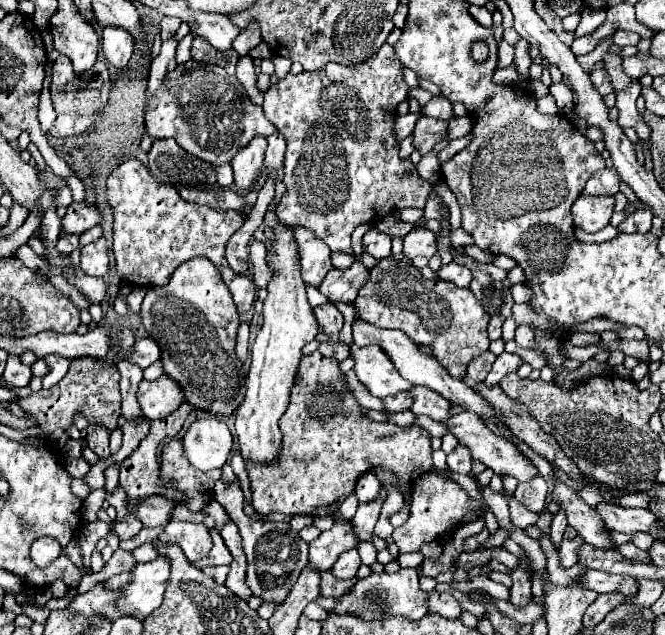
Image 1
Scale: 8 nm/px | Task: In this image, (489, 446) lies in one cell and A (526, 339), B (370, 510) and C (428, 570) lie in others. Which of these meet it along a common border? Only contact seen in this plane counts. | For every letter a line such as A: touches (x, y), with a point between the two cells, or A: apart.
A: apart
B: apart
C: apart

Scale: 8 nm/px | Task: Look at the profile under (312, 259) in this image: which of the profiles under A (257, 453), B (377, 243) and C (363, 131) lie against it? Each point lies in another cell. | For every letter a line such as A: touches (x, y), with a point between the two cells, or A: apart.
A: touches (300, 255)
B: apart
C: touches (314, 235)

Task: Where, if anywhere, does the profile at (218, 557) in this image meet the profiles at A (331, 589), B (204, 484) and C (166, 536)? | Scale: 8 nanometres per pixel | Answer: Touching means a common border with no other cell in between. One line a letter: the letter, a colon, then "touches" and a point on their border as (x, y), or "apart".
A: apart
B: apart
C: touches (209, 549)

